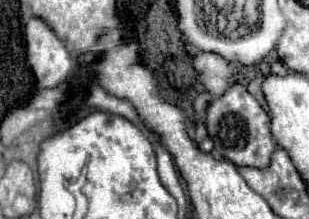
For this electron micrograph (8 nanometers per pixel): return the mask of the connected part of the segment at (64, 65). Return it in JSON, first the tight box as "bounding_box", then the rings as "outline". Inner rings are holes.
{"bounding_box":[24,16,72,88],"outline":[[[32,16],[24,28],[28,42],[28,64],[32,66],[40,88],[62,84],[72,70],[72,52],[42,18]]]}

